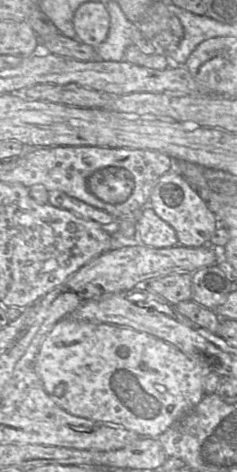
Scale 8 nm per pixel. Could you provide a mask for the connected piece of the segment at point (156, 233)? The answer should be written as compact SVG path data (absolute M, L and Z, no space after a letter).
M147 205L137 223L136 240L124 245L145 245L153 248L168 248L178 245L175 230Z

